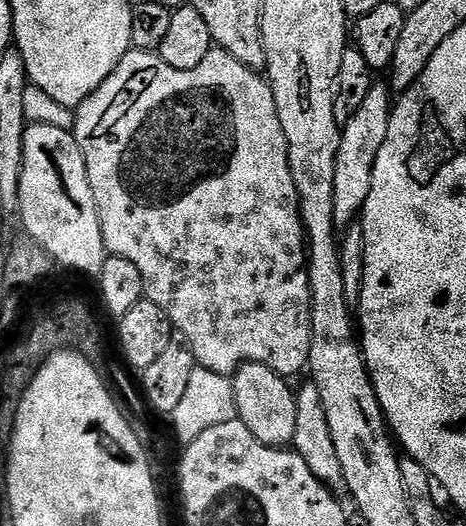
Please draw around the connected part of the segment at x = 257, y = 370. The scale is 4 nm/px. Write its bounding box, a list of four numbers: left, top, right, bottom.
[232,362,296,447]

